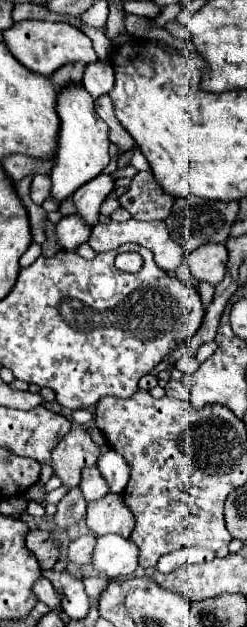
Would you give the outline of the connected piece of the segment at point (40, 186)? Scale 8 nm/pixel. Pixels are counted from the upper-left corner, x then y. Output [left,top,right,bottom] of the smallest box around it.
[31,176,51,204]

